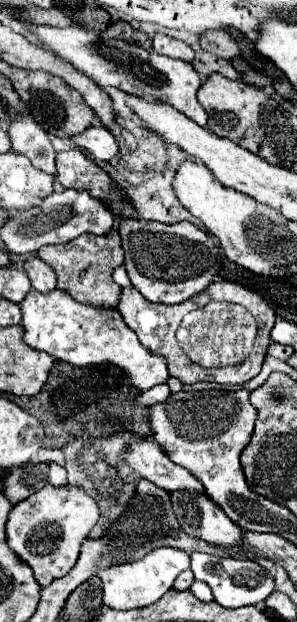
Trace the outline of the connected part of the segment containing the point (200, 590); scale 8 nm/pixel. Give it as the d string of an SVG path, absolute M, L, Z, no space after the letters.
M194 582L194 584L190 586L190 592L196 594L198 600L202 600L202 602L210 602L210 600L212 600L212 592L210 592L208 584L204 584L204 582Z

